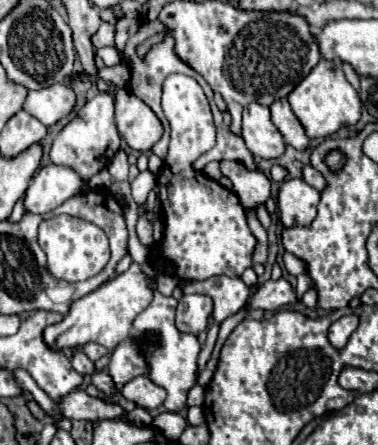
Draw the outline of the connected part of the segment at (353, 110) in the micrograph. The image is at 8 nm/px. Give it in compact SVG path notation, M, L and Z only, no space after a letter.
M322 59L312 73L300 85L296 85L296 89L288 95L288 101L310 139L324 139L342 127L356 125L362 113L362 103L356 89L346 81L340 65L326 59Z

